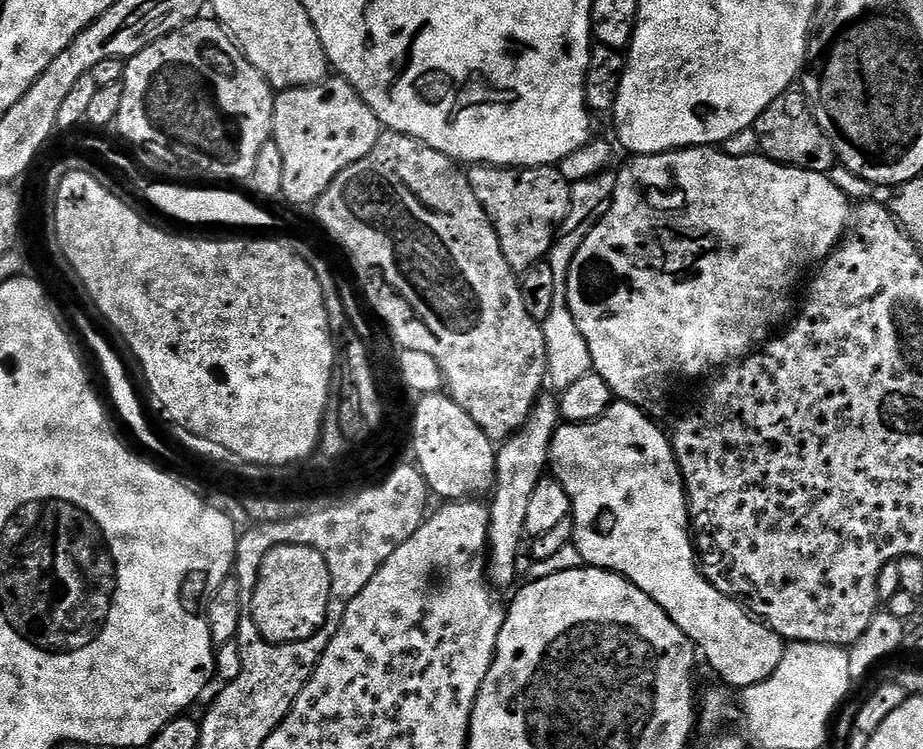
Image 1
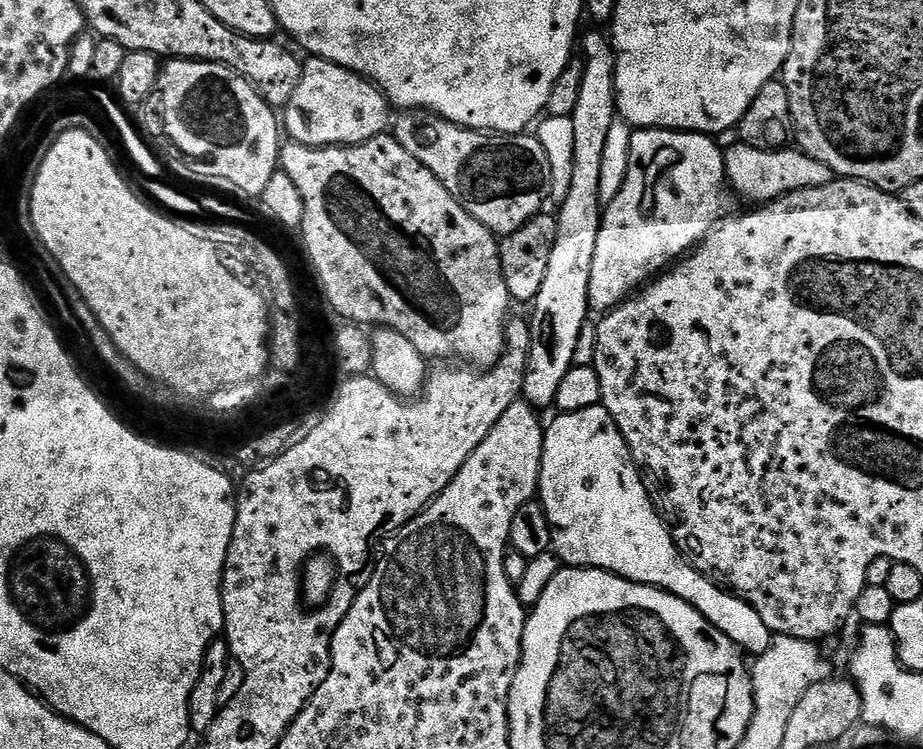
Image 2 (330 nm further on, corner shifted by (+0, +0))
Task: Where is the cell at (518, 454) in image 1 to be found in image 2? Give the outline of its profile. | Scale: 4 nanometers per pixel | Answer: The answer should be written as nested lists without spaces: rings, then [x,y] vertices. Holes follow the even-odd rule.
[[[600,32],[583,33],[579,51],[584,61],[582,91],[578,94],[578,106],[574,106],[574,154],[572,177],[566,198],[559,201],[560,212],[555,213],[558,238],[554,242],[554,254],[546,265],[546,279],[538,290],[538,298],[530,305],[532,341],[526,366],[523,399],[537,410],[551,409],[556,403],[558,386],[562,378],[574,367],[574,350],[578,350],[578,338],[590,320],[590,274],[594,270],[594,246],[598,246],[598,230],[602,215],[600,187],[604,184],[604,155],[608,152],[608,139],[612,136],[612,123],[618,120],[616,107],[616,52],[611,39]]]

